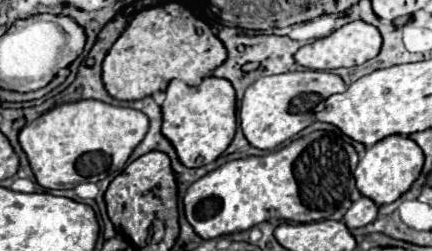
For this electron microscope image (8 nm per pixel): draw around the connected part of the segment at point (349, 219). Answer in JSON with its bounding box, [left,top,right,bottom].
[344,197,378,229]

